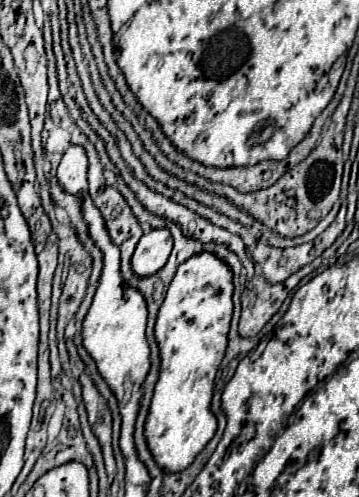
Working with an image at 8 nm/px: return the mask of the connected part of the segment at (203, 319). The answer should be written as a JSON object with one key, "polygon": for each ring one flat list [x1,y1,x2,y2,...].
{"polygon":[[201,251,191,255,185,263,179,265,165,301,161,303,157,323,155,323,155,337,161,349,161,373,155,385,155,393,151,399,151,409,145,423,145,437,149,449,159,467,169,473,183,471,187,465,193,463,197,453,211,441,217,431,217,417,211,411,213,399,213,381,219,369,219,363,225,355,227,347,227,333,233,315,233,271,231,267,219,259,215,253]]}

